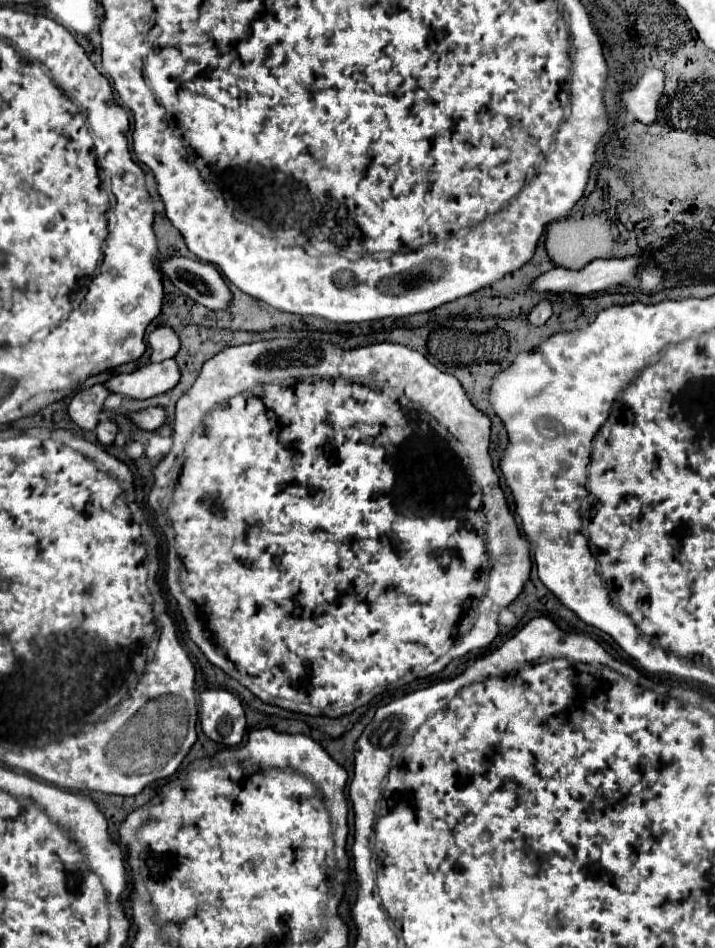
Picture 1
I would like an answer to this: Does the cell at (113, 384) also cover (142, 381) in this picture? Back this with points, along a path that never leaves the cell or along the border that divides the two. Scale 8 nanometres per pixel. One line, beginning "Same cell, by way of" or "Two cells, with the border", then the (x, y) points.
Same cell, by way of (122, 389)

